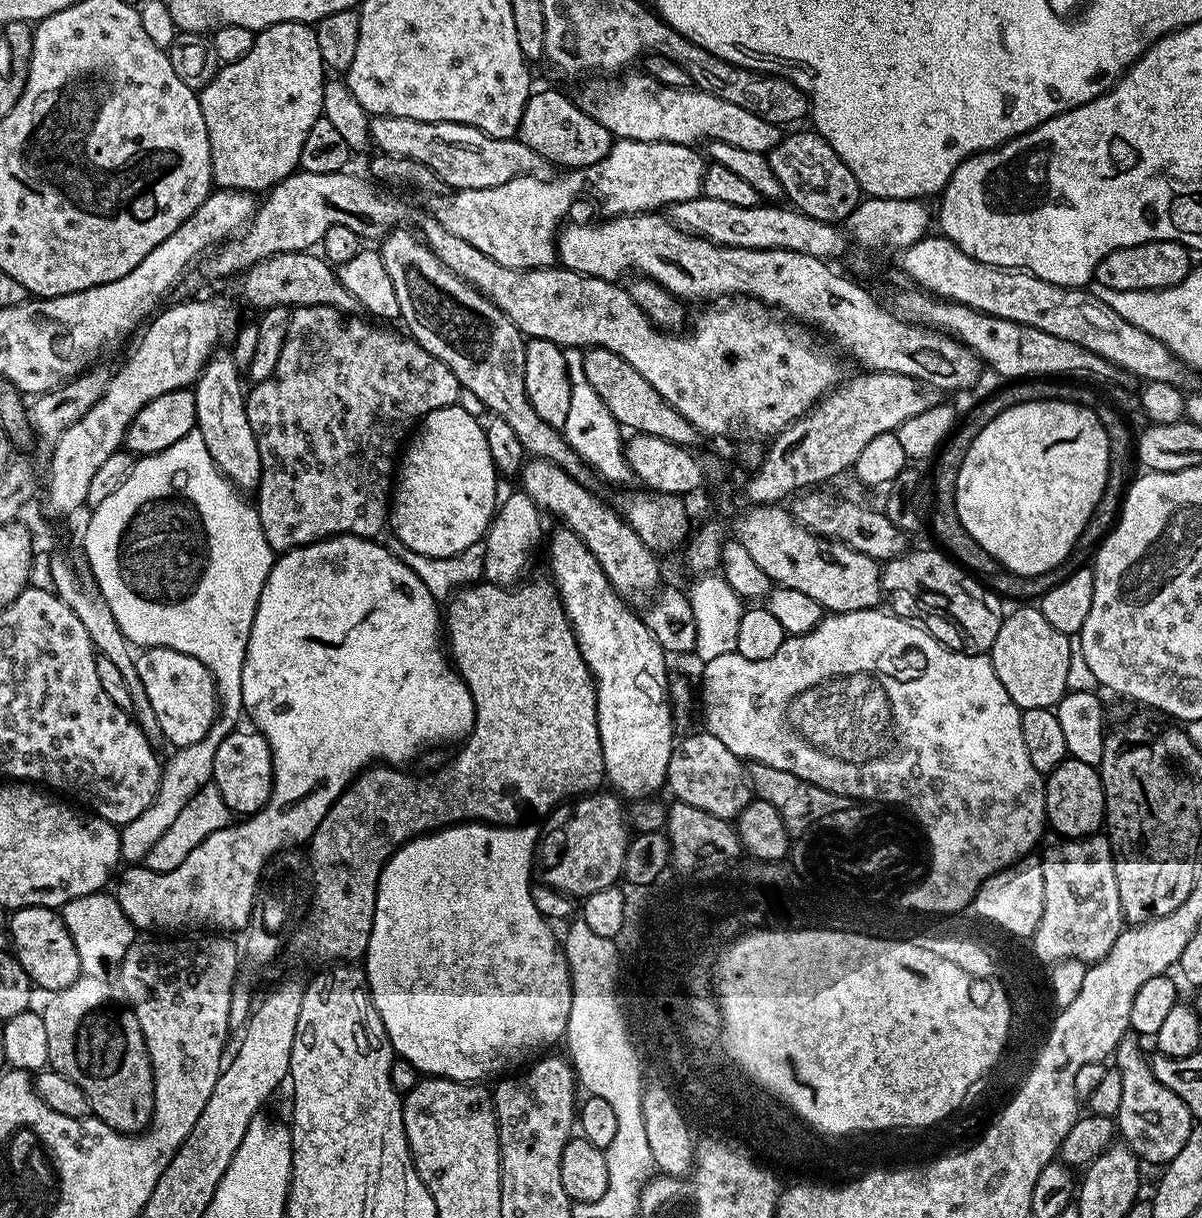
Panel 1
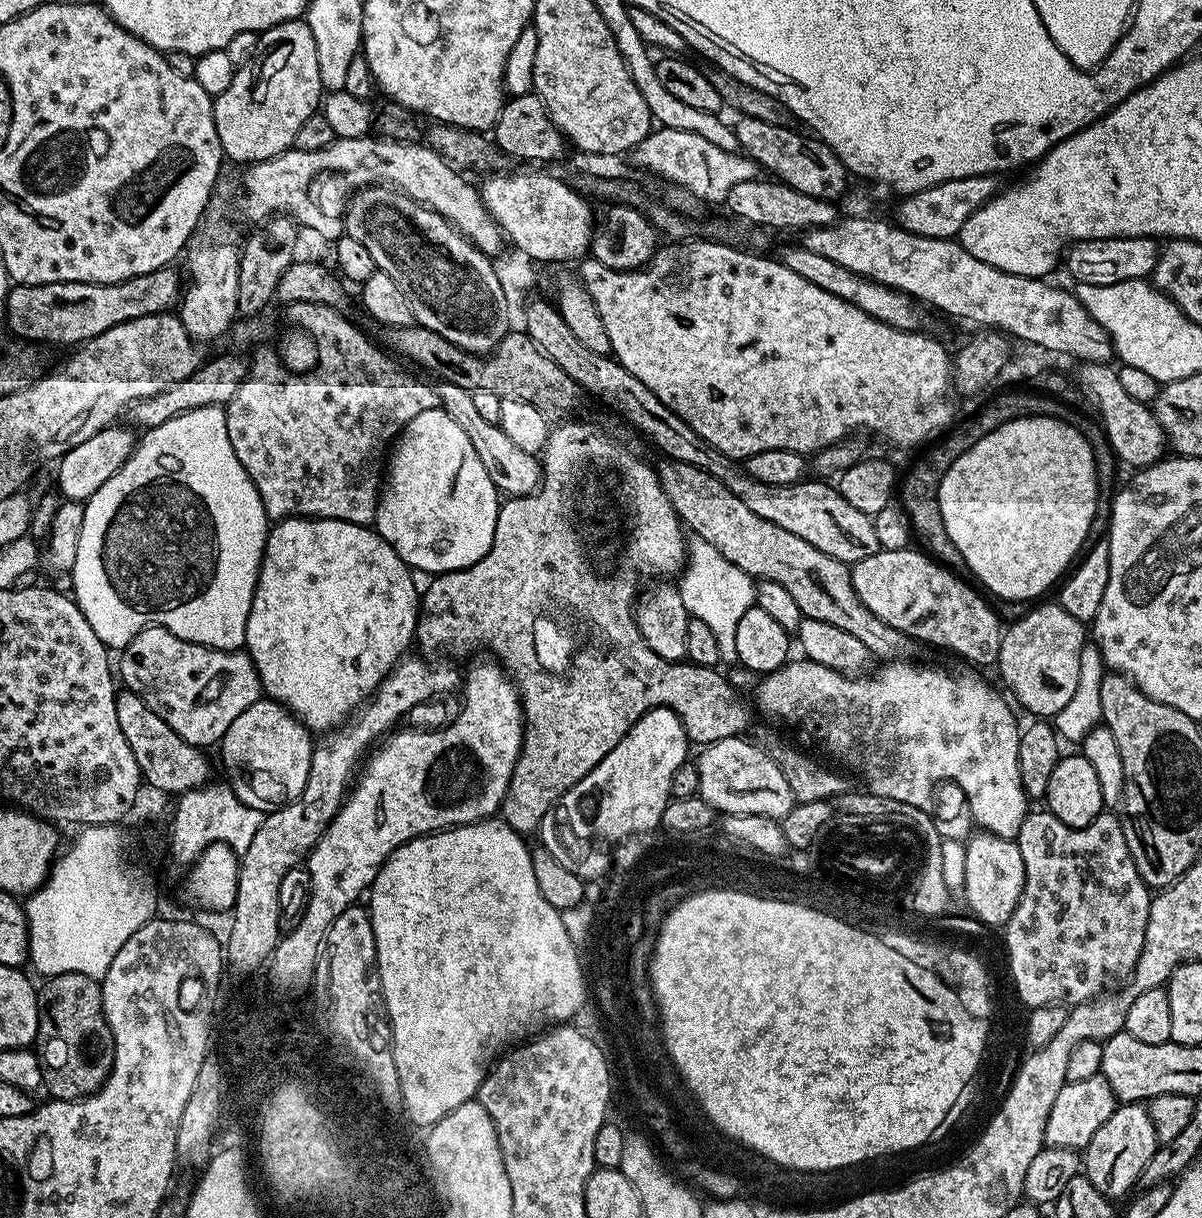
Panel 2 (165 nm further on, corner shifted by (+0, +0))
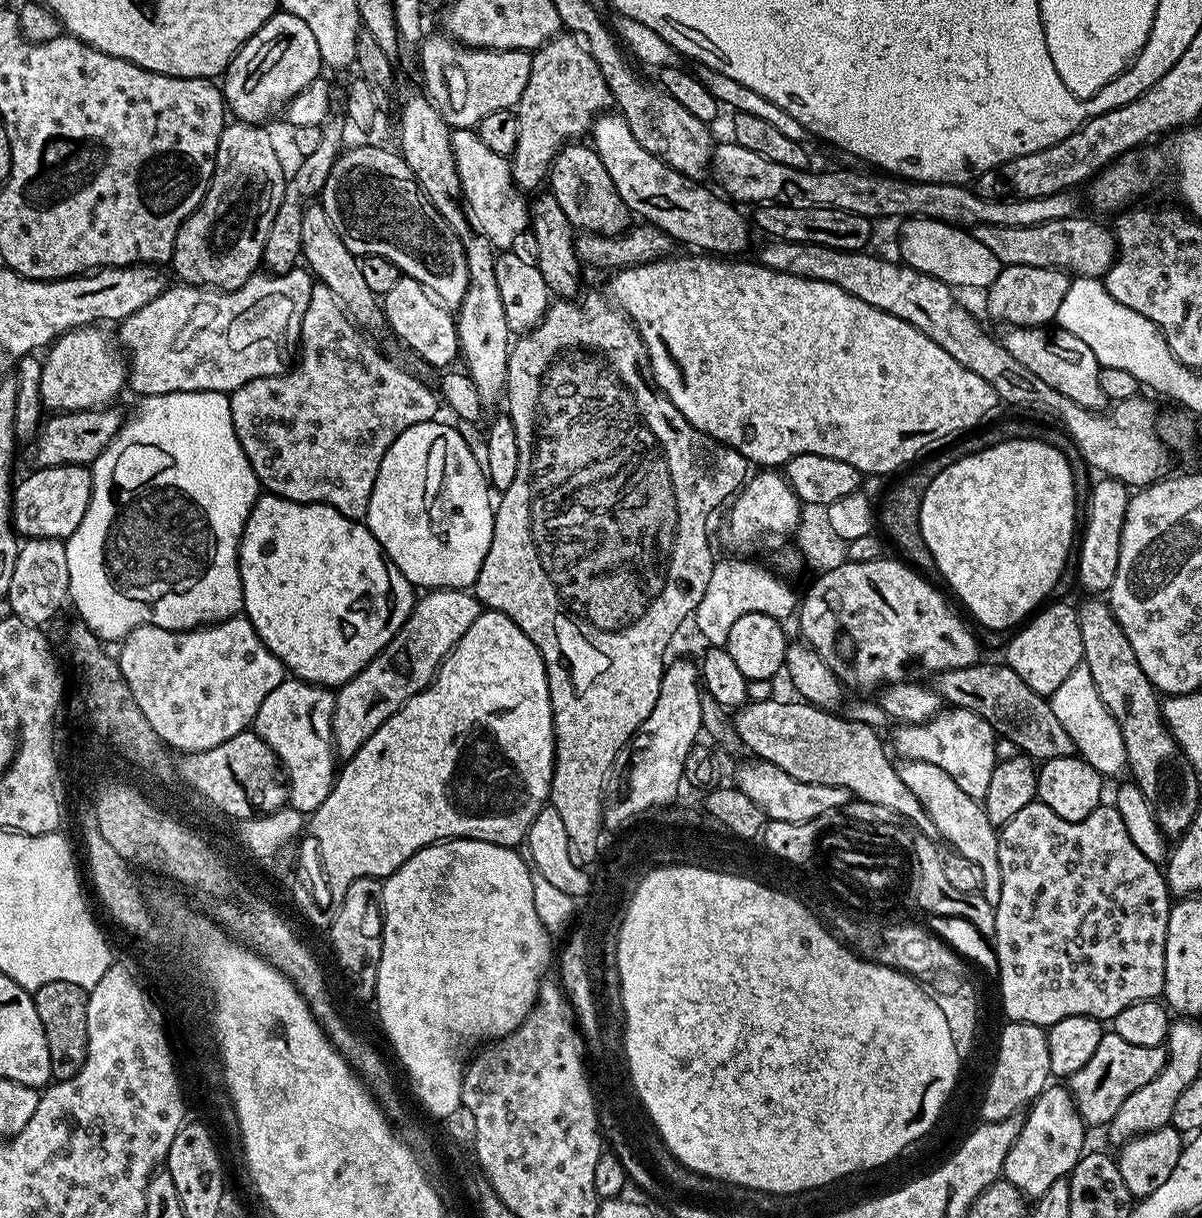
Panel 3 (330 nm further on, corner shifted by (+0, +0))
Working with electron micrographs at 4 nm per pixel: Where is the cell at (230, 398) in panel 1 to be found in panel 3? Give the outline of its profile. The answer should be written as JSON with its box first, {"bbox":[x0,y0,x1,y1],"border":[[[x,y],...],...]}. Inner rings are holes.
{"bbox":[170,123,286,292],"border":[[[225,123],[218,138],[212,180],[208,183],[200,205],[180,225],[172,251],[170,267],[180,275],[179,279],[183,283],[229,292],[245,284],[251,276],[257,275],[264,258],[266,237],[270,235],[270,226],[274,226],[274,214],[278,214],[286,183],[286,171],[284,172],[283,166],[280,165],[276,144],[266,129],[267,127],[259,124]]]}

